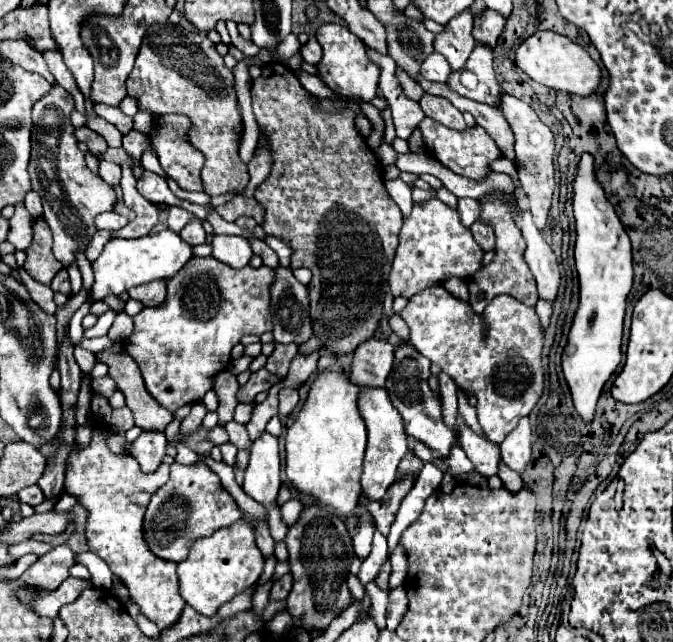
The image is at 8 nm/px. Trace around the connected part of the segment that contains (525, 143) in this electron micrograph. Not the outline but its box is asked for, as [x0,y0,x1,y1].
[498,93,554,229]

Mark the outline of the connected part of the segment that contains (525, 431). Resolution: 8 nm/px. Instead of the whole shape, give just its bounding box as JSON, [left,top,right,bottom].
[500,417,530,473]

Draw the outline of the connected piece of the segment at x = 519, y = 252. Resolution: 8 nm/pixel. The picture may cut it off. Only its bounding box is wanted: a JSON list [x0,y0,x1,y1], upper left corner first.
[468,201,538,313]

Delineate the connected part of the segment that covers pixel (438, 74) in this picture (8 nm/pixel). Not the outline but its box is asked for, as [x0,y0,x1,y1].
[420,53,452,83]

